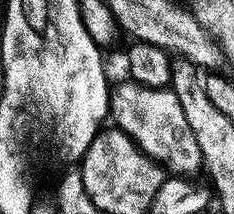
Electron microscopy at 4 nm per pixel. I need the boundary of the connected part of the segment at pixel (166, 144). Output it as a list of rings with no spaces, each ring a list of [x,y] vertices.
[[[126,82],[111,93],[109,105],[110,115],[115,116],[118,131],[126,132],[139,149],[151,157],[156,164],[171,174],[195,174],[201,168],[199,143],[195,140],[193,130],[189,126],[189,118],[185,118],[185,110],[179,101],[179,92],[170,87],[146,88],[144,84]]]

